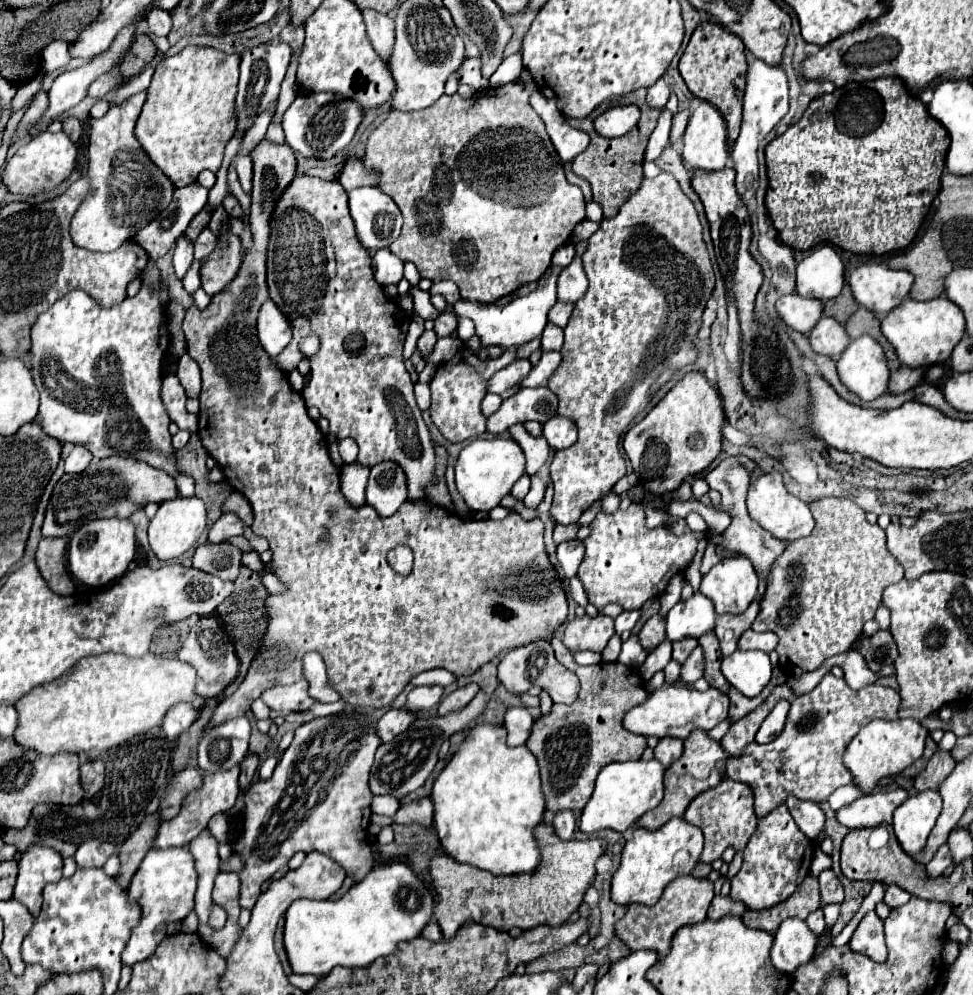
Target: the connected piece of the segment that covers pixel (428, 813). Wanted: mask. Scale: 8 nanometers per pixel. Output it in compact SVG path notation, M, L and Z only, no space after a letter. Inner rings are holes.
M425 797L425 799L413 801L413 803L401 805L399 811L395 813L393 821L399 825L417 823L417 825L423 825L425 829L431 829L431 825L433 825L433 803L431 803L431 799Z

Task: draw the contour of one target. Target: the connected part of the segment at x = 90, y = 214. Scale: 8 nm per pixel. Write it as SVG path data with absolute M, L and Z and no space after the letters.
M145 91L119 107L111 107L101 119L89 117L89 181L91 189L71 221L73 243L89 251L115 251L129 241L147 221L153 221L173 197L171 179L151 163L135 137L135 123L145 103Z

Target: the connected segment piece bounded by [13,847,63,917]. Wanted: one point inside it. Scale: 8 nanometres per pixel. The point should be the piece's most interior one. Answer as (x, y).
(41, 865)

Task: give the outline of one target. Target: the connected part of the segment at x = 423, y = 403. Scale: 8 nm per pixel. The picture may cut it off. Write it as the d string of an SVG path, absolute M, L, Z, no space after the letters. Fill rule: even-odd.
M415 383L415 401L419 409L429 409L431 405L431 393L429 393L429 383Z

